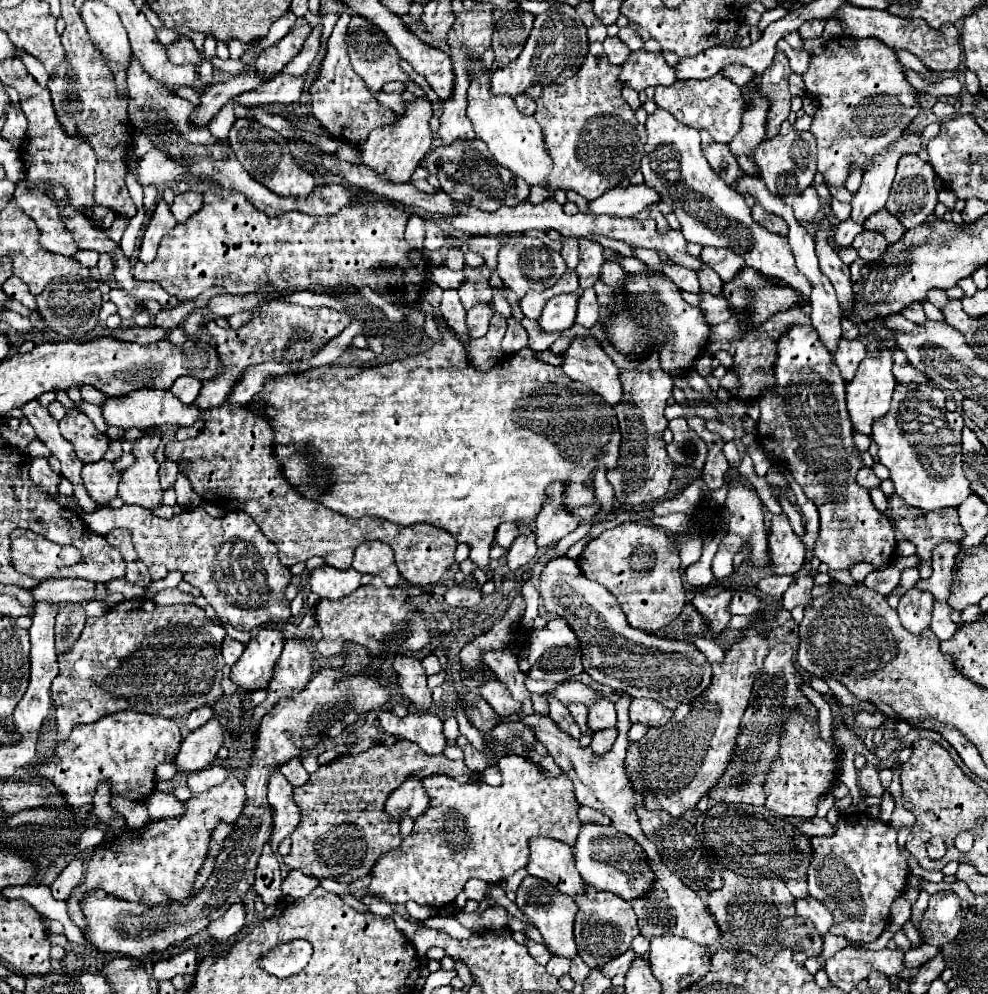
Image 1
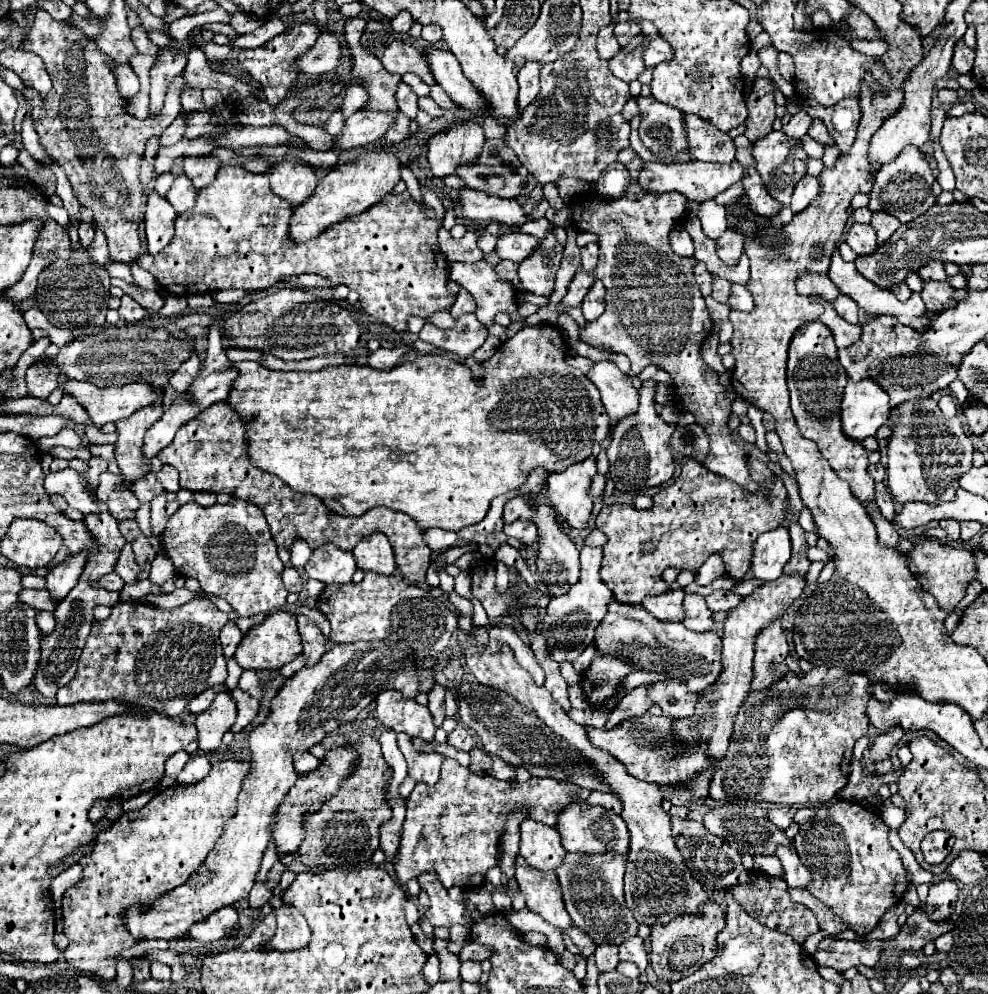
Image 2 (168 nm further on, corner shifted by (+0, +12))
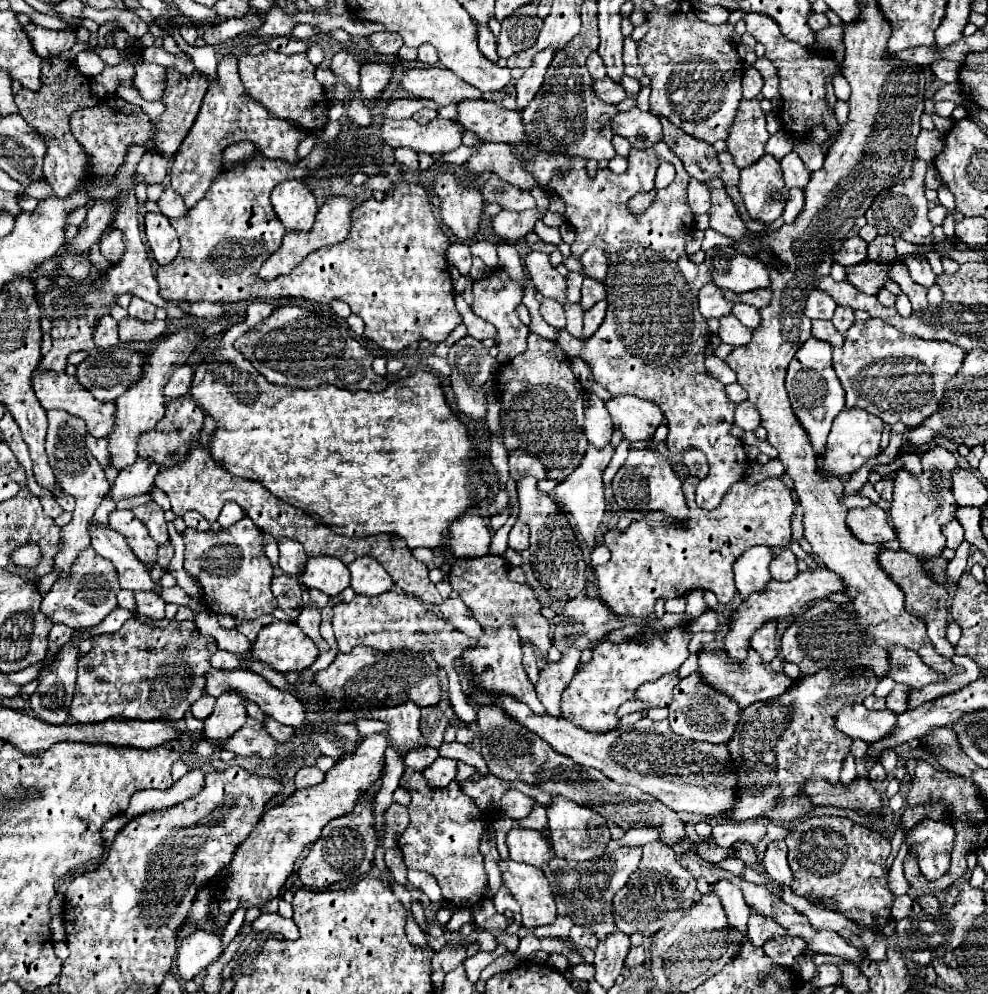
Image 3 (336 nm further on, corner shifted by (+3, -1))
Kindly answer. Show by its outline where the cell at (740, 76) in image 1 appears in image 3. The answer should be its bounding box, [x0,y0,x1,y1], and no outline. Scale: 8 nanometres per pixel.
[742,69,764,99]

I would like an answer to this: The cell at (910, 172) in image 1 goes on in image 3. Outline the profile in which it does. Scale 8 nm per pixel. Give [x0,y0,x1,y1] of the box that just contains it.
[866,161,932,245]

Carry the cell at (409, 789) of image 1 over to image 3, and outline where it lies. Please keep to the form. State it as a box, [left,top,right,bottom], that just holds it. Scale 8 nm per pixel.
[424,757,458,787]

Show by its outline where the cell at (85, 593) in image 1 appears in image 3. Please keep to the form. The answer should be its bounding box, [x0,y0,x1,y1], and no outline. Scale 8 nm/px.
[118,591,136,611]

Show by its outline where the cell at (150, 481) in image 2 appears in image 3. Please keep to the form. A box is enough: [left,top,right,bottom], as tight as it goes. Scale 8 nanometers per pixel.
[106,459,158,503]

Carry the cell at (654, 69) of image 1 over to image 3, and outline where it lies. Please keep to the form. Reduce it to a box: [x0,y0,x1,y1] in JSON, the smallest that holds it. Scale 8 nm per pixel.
[592,77,626,105]

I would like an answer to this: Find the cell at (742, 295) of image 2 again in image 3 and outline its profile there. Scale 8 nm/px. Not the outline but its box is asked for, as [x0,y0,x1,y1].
[734,303,760,329]

